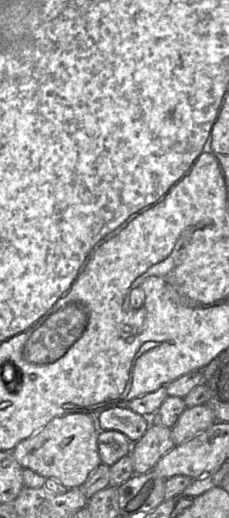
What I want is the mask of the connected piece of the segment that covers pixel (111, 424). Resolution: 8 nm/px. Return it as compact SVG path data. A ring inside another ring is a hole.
M111 408L99 416L99 429L116 430L127 436L133 444L139 441L151 424L151 419L130 409Z

